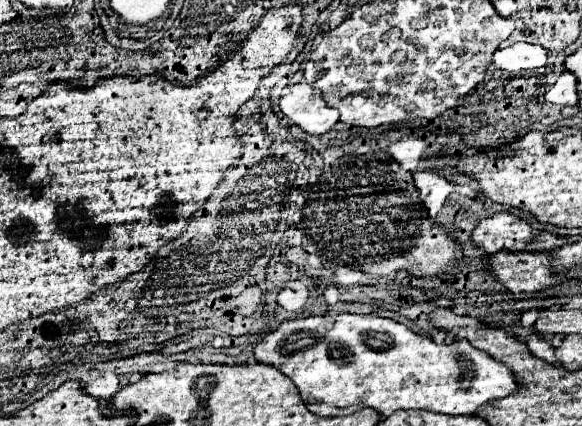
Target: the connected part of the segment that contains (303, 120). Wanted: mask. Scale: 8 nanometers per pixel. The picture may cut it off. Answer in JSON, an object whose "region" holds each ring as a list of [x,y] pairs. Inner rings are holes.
{"region":[[[295,84],[279,100],[279,108],[307,134],[325,134],[339,122],[339,112],[329,108],[309,84]]]}

